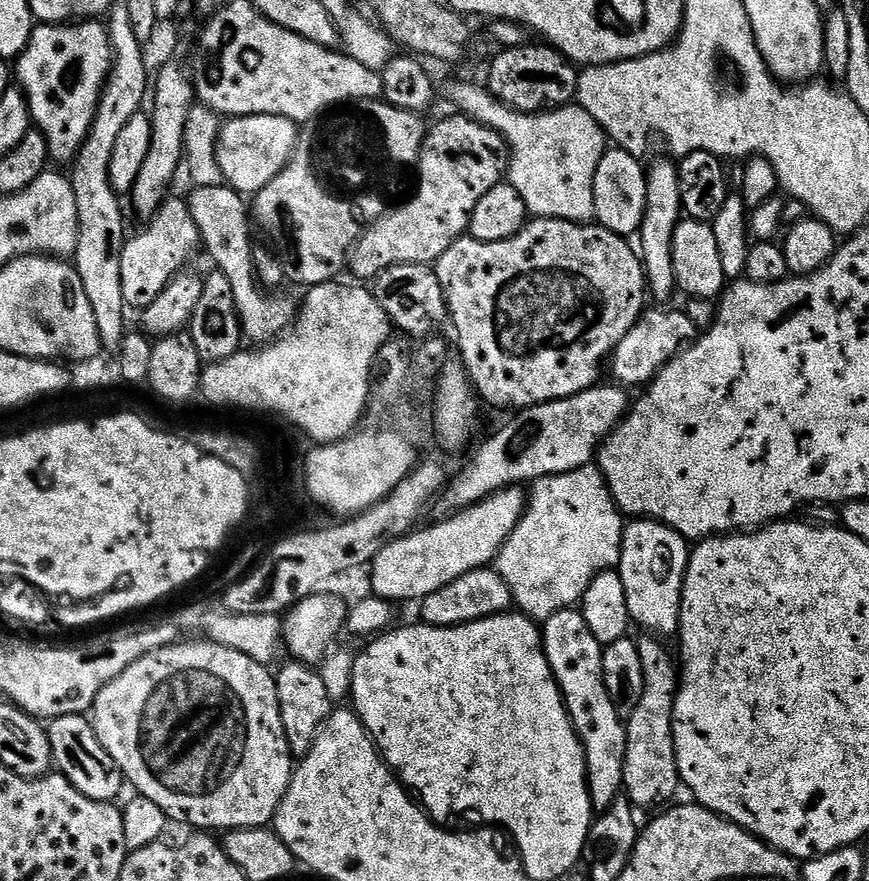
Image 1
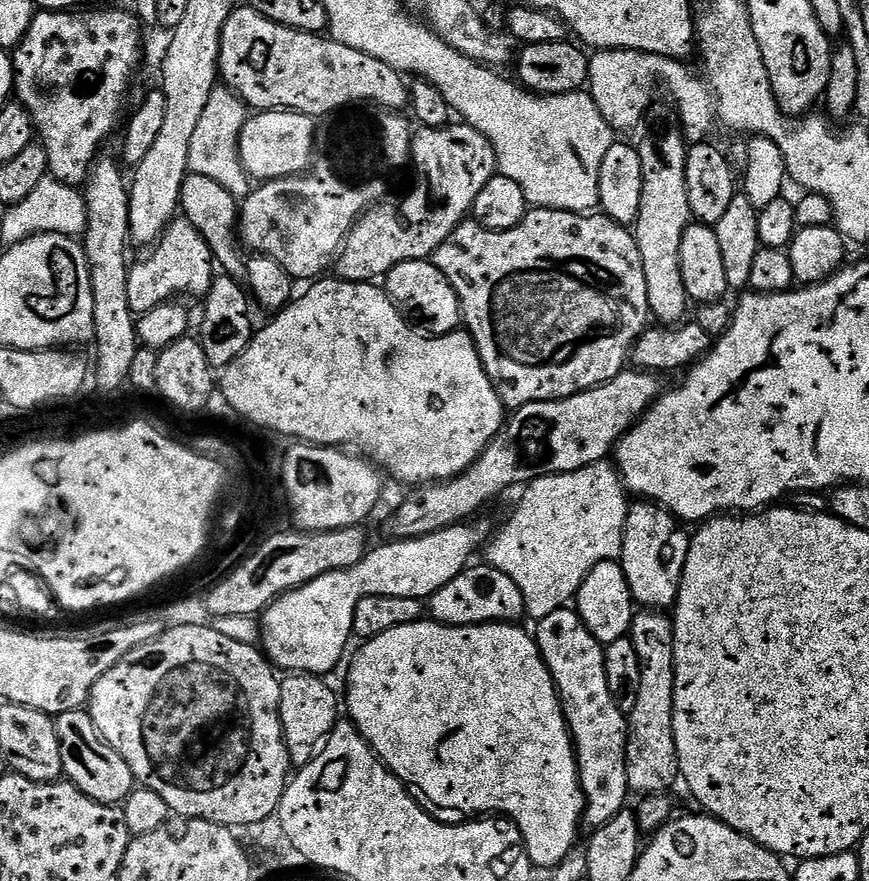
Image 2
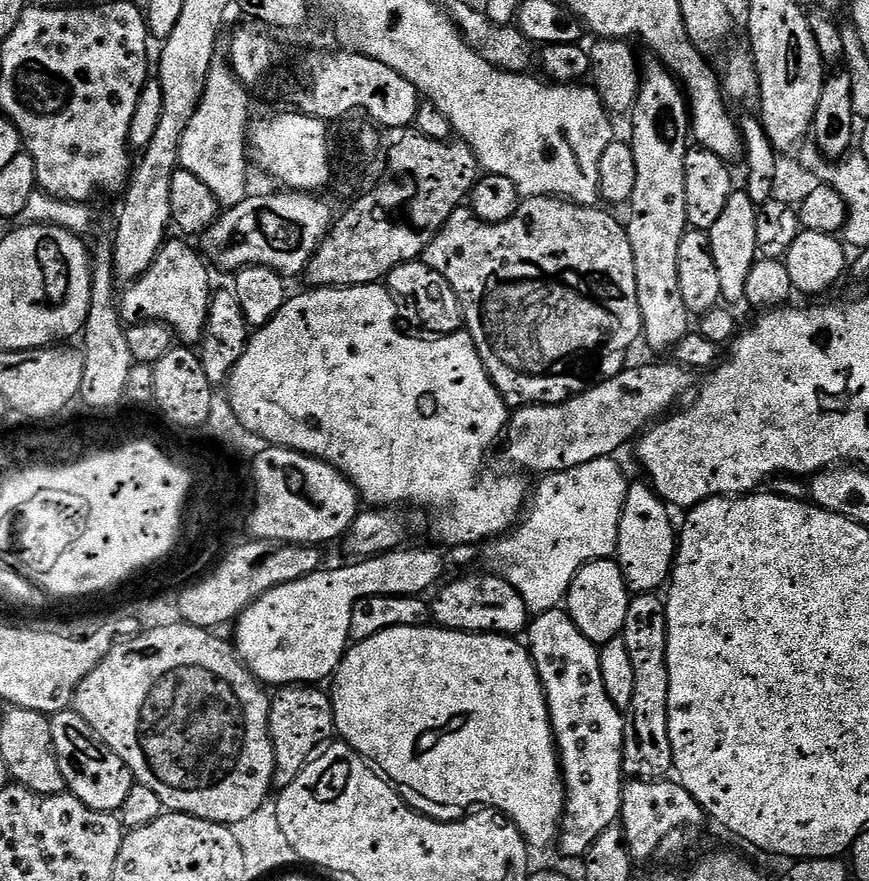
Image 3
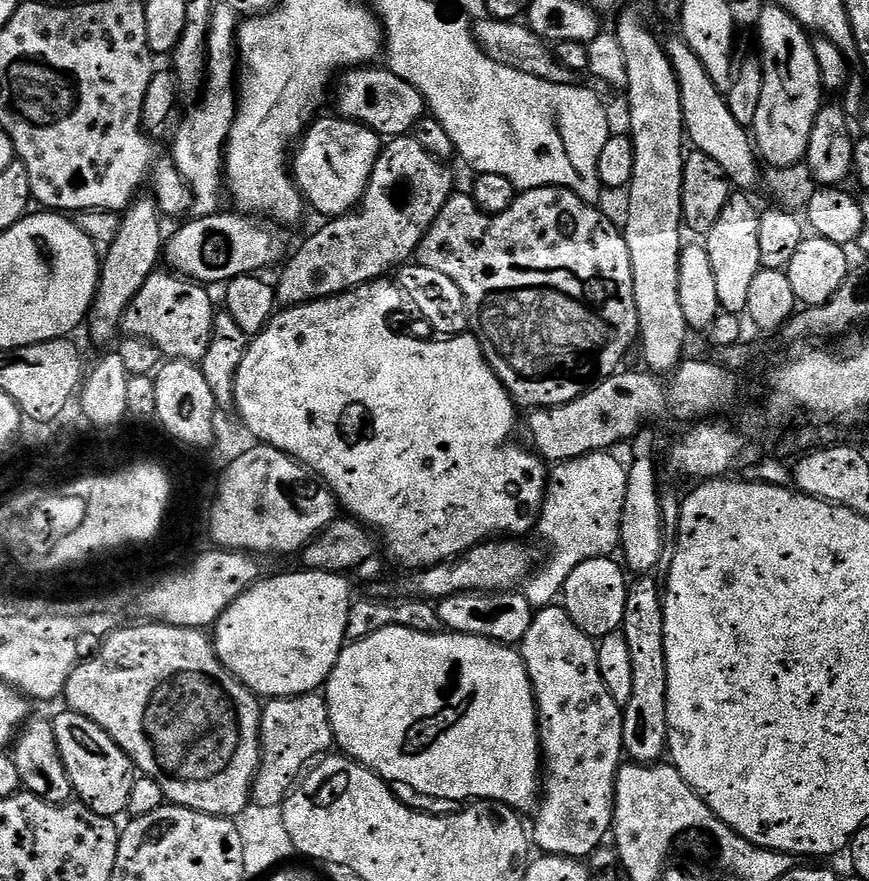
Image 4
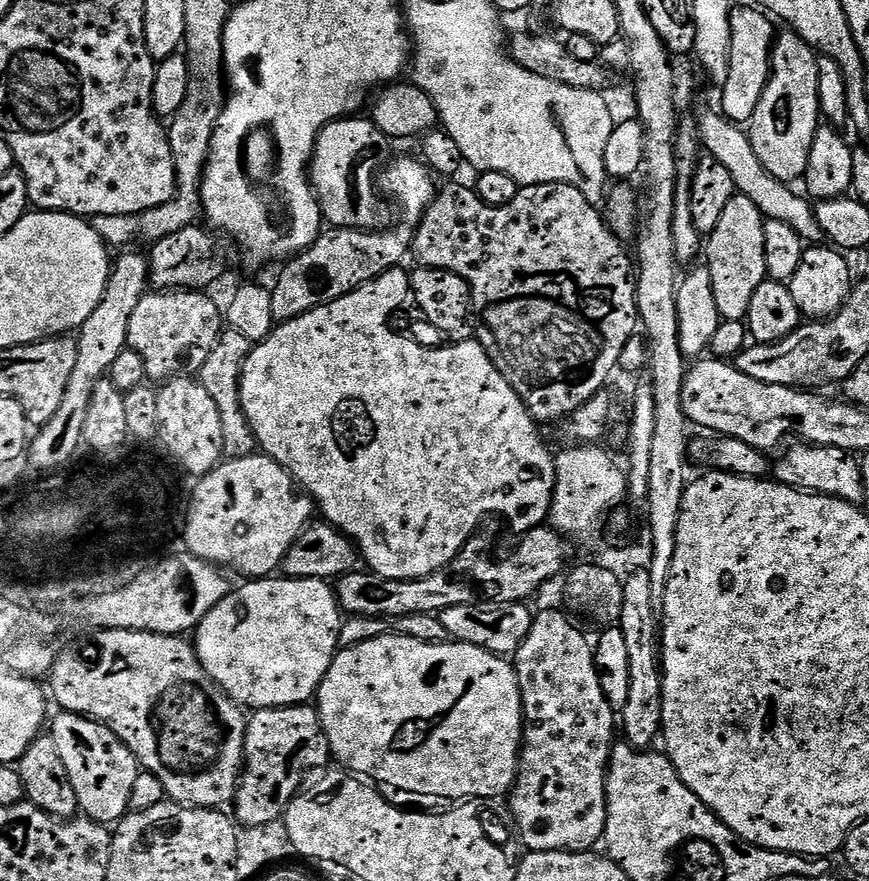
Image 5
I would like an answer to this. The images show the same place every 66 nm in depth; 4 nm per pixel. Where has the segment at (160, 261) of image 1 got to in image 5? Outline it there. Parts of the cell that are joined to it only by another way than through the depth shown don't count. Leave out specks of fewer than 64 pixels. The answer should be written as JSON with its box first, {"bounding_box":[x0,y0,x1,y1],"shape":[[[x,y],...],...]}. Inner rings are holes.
{"bounding_box":[128,290,225,382],"shape":[[[152,290],[138,302],[130,317],[128,347],[142,354],[148,380],[167,382],[177,376],[192,376],[210,358],[210,350],[225,331],[222,308],[204,290]]]}

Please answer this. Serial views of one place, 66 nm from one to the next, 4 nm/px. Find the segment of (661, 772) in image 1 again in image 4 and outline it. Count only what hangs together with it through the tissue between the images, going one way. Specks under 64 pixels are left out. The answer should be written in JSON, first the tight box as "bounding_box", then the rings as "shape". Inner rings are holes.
{"bounding_box":[622,578,668,764],"shape":[[[640,578],[628,589],[625,620],[622,627],[626,646],[630,646],[630,666],[634,670],[634,694],[630,702],[623,705],[624,750],[629,761],[638,764],[654,764],[663,761],[668,747],[668,723],[666,722],[666,654],[664,653],[664,598],[661,589],[656,589],[652,578]]]}

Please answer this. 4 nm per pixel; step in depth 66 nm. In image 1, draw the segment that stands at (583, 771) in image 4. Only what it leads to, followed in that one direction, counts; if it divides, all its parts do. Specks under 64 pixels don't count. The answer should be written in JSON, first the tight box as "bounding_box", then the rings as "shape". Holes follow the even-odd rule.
{"bounding_box":[542,608,628,810],"shape":[[[564,608],[543,621],[542,639],[544,653],[564,695],[568,717],[572,719],[572,727],[579,734],[584,743],[584,753],[588,755],[588,789],[595,807],[600,810],[609,808],[622,796],[628,730],[616,703],[606,690],[605,645],[591,633],[583,613],[576,608]]]}

